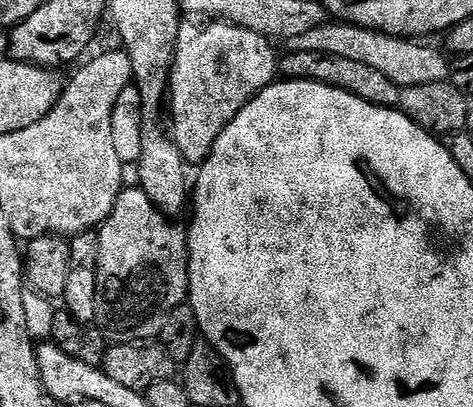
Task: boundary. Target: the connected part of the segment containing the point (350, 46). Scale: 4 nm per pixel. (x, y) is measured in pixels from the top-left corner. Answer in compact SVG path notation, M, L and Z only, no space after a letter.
M326 20L322 26L316 26L309 32L303 32L301 36L288 39L287 46L290 51L327 52L331 56L344 56L347 60L368 64L370 68L383 72L387 80L402 88L446 81L451 69L450 59L444 53L441 55L435 47L424 46L421 42L424 41L385 34L382 30L350 26L348 22L340 20Z

